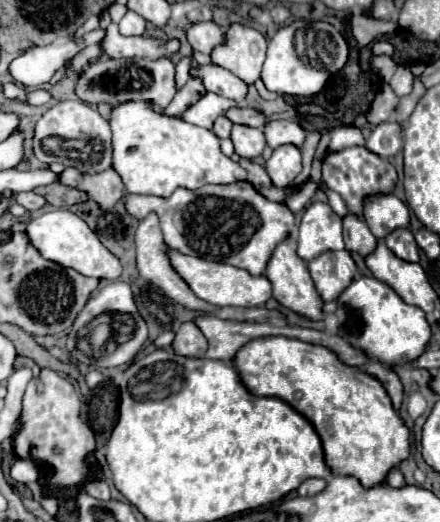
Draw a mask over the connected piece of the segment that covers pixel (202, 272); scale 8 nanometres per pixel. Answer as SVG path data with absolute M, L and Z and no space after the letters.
M167 250L167 258L171 262L171 266L175 268L175 272L187 282L187 286L193 290L193 294L213 306L243 306L243 308L251 308L251 306L265 306L265 302L271 298L271 282L265 276L251 276L247 274L247 270L243 268L235 268L231 264L223 264L223 262L209 262L197 256L185 256L177 250Z

